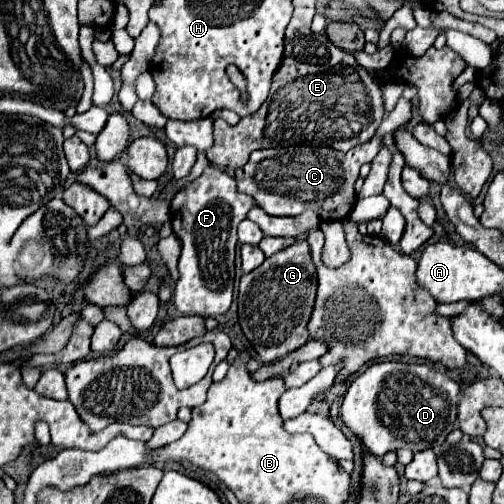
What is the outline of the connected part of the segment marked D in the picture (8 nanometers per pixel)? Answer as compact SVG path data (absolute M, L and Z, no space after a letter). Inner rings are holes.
M375 362L351 382L343 398L341 416L345 426L377 458L397 448L417 452L445 442L457 420L457 394L459 384L433 366Z

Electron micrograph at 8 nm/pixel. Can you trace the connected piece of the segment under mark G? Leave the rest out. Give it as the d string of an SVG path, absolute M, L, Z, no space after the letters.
M297 240L289 248L269 256L259 268L241 276L239 282L239 324L263 364L281 360L307 342L307 320L317 292L317 274L311 264L309 244Z

